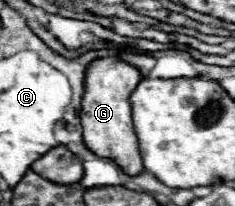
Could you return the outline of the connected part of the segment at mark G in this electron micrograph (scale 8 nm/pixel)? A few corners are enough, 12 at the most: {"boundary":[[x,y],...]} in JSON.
{"boundary":[[120,57],[86,67],[84,143],[128,175],[144,171],[130,95]]}

